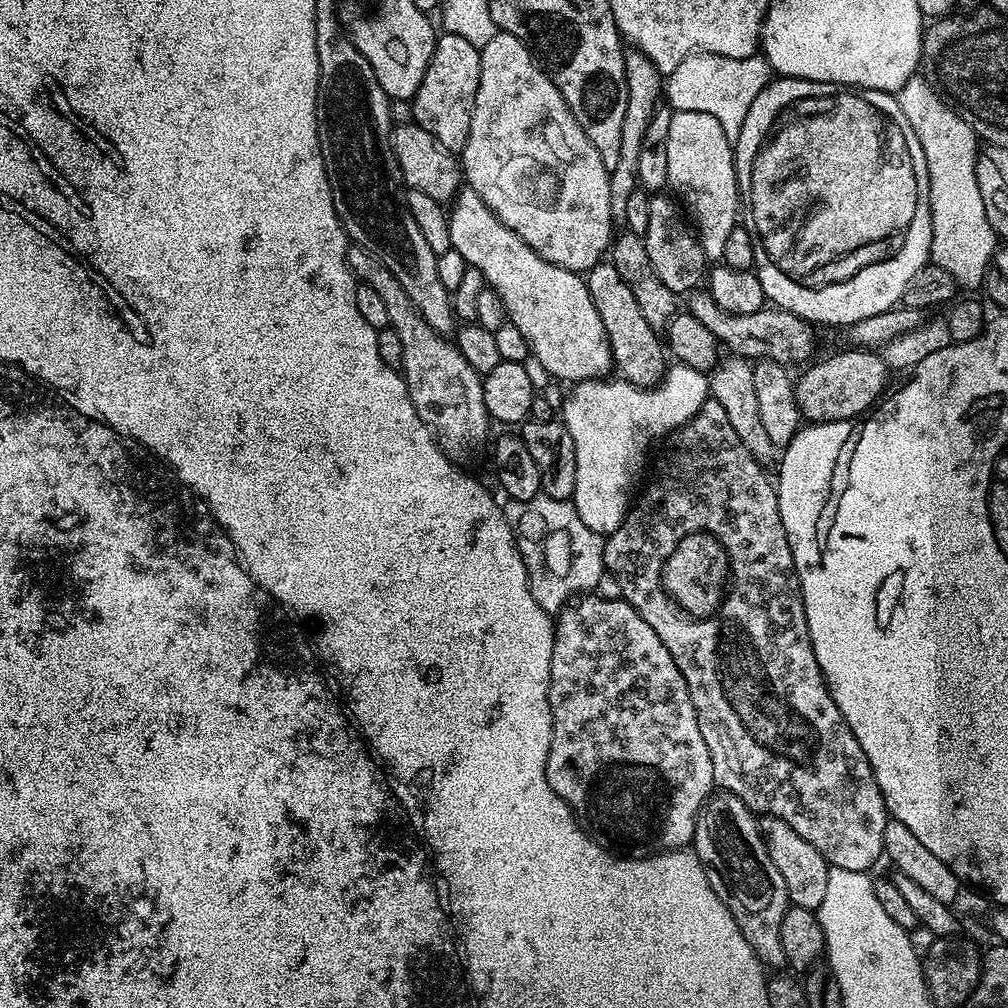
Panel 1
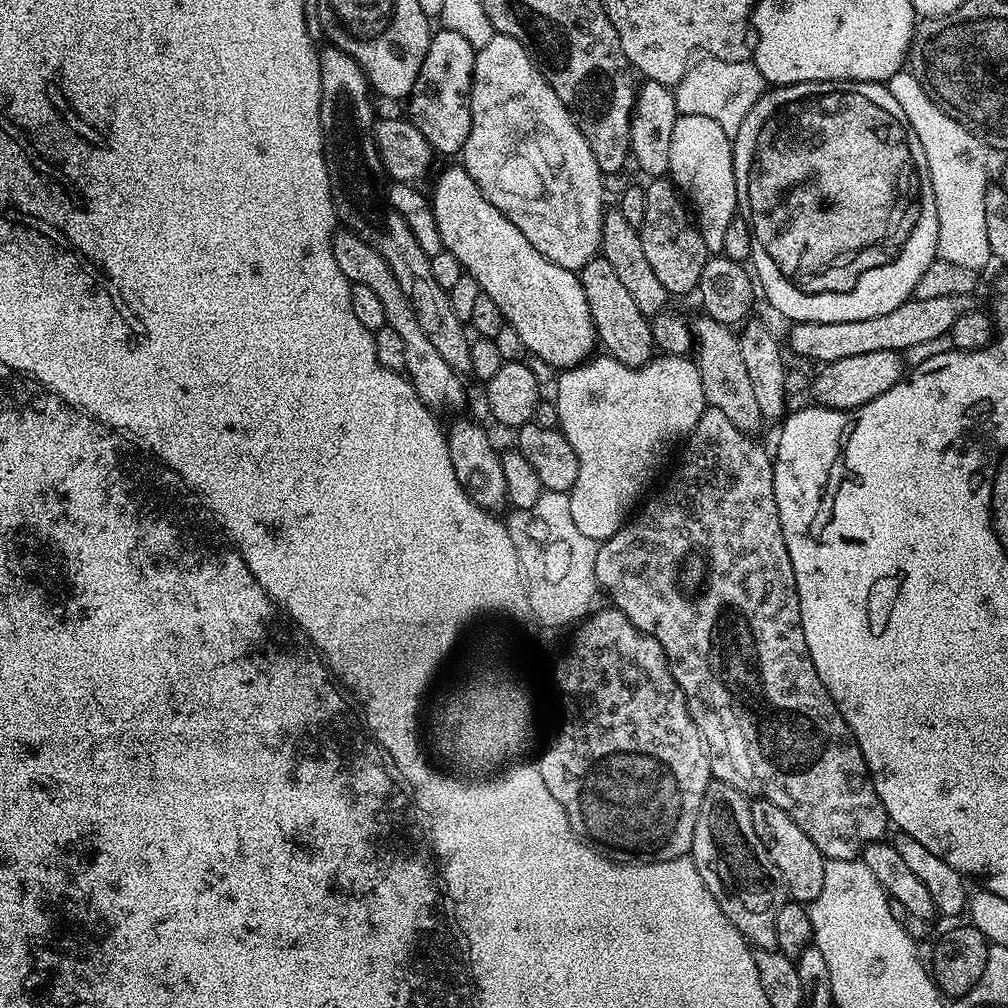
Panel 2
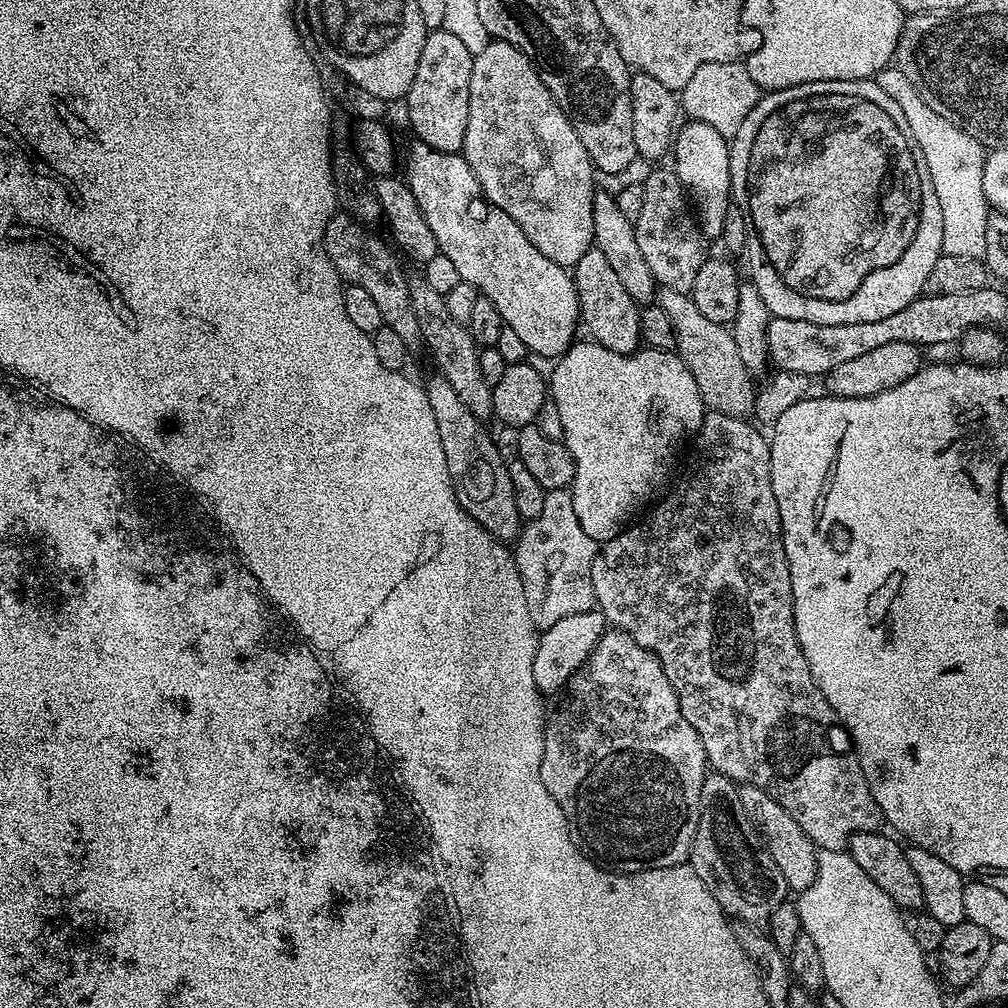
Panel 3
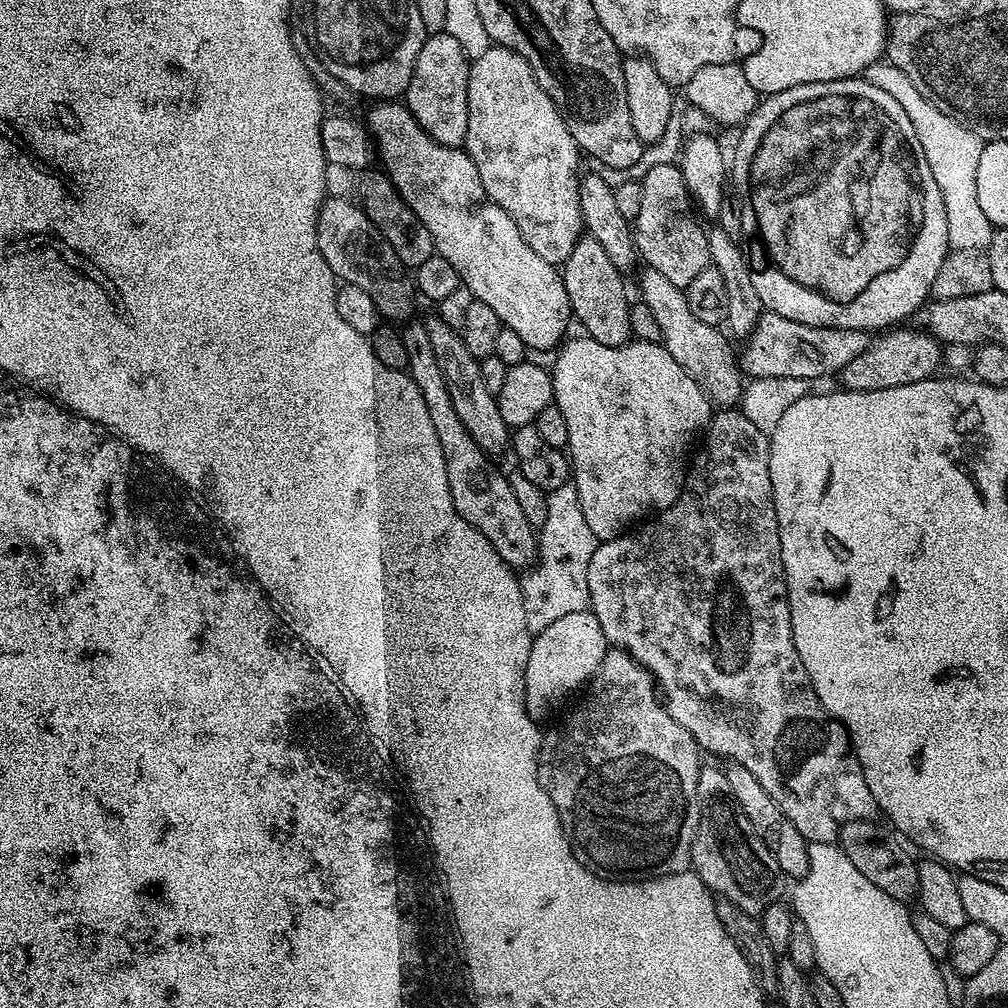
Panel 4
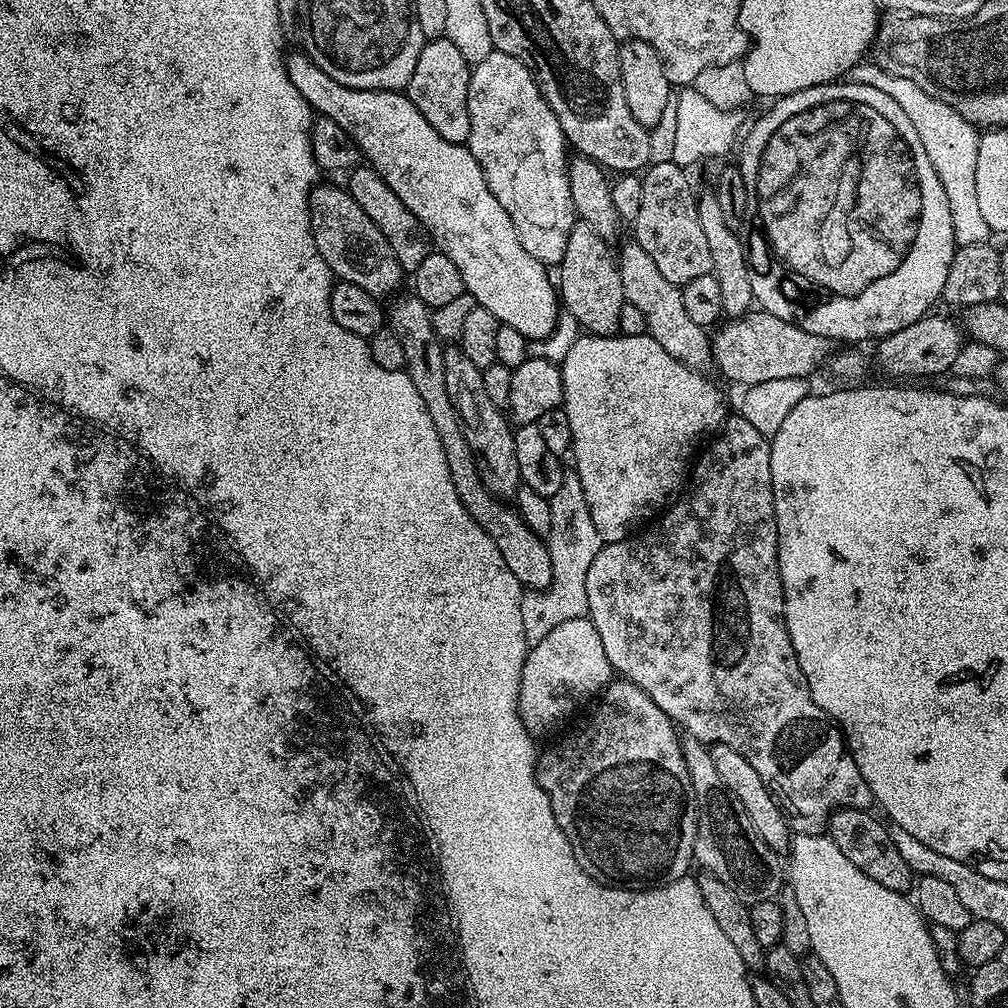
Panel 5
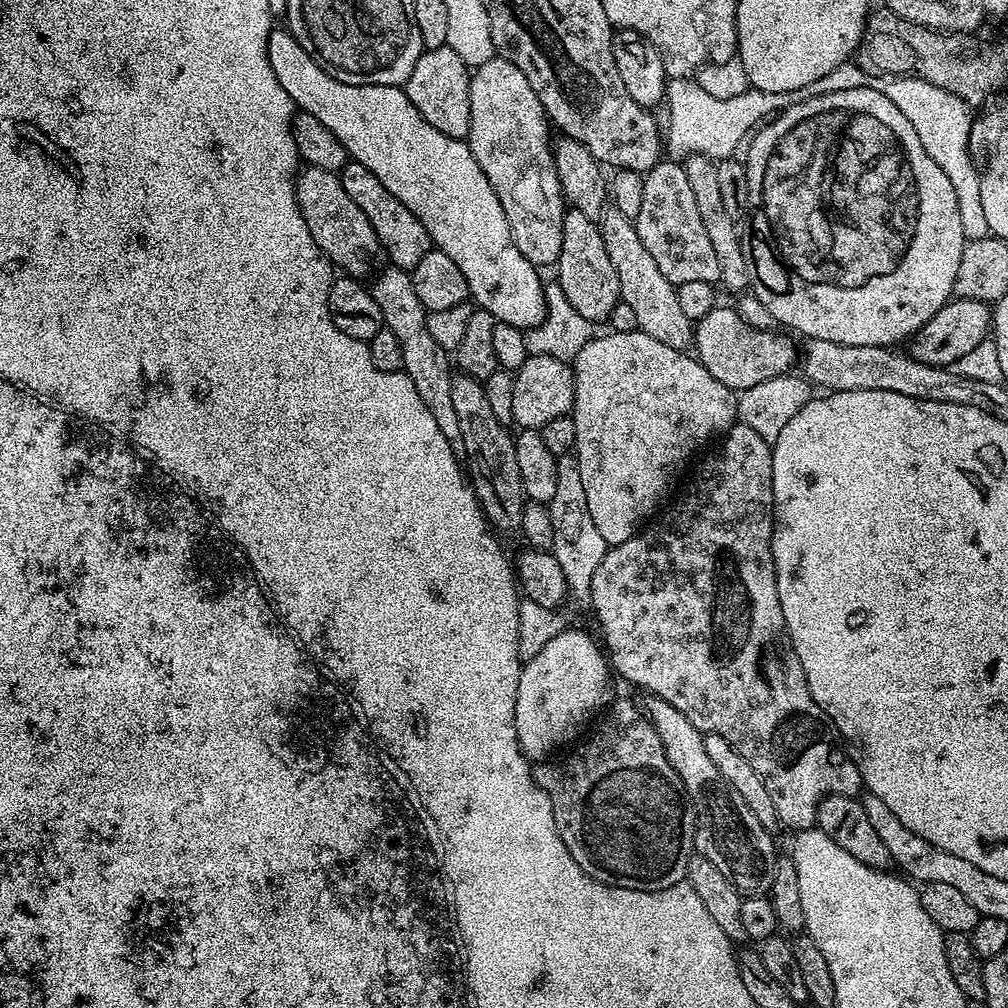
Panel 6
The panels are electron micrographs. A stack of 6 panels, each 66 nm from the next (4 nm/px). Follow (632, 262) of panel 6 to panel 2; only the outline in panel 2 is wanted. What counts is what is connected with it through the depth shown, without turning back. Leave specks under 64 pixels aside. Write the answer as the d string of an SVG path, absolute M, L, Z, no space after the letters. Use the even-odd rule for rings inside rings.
M703 314L697 315L690 327L694 337L694 359L696 369L702 378L702 390L707 407L722 410L738 430L756 434L760 424L765 423L763 414L758 410L758 401L750 383L746 362L742 362L742 350L737 333L727 324L719 324Z

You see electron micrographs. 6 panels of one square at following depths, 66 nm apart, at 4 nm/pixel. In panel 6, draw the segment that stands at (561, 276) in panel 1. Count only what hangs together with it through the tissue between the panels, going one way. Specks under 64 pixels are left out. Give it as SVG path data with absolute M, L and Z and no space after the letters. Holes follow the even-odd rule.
M273 27L268 36L268 57L274 70L274 78L290 94L293 105L306 114L314 114L338 142L347 150L349 157L357 160L414 218L426 226L433 245L446 258L450 258L462 270L466 278L468 295L479 307L485 308L496 321L525 330L536 328L544 318L544 284L538 273L537 265L522 258L522 250L514 246L514 238L510 234L510 222L506 222L506 210L502 210L502 202L498 202L498 194L494 194L494 186L486 178L482 166L472 157L464 140L455 140L442 130L434 130L422 114L418 114L418 106L410 102L410 98L400 86L378 86L377 84L343 84L338 78L330 78L302 46L292 37L287 27Z

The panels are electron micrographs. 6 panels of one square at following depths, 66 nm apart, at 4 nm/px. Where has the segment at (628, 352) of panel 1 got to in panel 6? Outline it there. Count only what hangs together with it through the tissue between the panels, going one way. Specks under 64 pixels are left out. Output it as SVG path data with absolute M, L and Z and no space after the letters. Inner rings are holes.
M569 207L564 213L562 254L555 262L554 271L555 279L560 282L567 301L579 314L594 326L599 325L599 320L607 321L608 315L620 300L618 270L614 262L610 262L610 254L606 254L606 242L602 242L599 223L586 218L582 210Z

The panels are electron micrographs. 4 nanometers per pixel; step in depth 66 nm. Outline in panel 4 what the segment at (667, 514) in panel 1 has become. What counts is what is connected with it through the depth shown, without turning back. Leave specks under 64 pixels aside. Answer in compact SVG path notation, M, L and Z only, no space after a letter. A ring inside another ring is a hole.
M728 406L717 411L706 429L706 435L703 437L704 445L702 445L703 440L699 445L700 453L696 457L695 455L691 457L678 502L674 502L674 506L670 506L666 511L653 515L647 522L633 527L624 535L597 543L594 558L590 558L588 567L590 611L598 618L602 634L606 634L609 645L612 648L623 648L652 675L674 722L686 726L705 753L732 756L728 758L746 766L746 770L750 770L750 774L758 778L758 783L765 788L766 794L770 794L770 798L778 802L782 814L786 814L786 818L794 822L798 834L802 834L809 844L830 844L839 841L840 831L842 826L846 826L846 822L873 819L878 809L874 802L874 794L870 794L870 786L866 786L862 766L852 753L848 742L848 731L824 709L806 674L806 666L802 666L802 658L798 658L798 650L794 650L788 591L782 566L780 527L770 482L769 439L769 433L758 430L758 426L754 426L754 422L750 422L750 418L746 418L746 414L735 407Z

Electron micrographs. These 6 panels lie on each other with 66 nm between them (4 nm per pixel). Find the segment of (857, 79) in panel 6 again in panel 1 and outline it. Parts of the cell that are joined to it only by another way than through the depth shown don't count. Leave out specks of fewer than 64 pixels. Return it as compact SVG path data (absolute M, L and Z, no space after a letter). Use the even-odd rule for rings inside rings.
M923 74L911 76L895 93L902 114L906 114L910 126L914 126L914 134L918 134L918 142L922 142L922 154L926 154L932 211L931 263L942 266L961 289L979 289L984 283L988 265L998 251L998 237L990 222L986 222L982 194L978 194L978 178L974 174L978 137L969 124L962 126L962 118L944 112L938 104L939 96Z

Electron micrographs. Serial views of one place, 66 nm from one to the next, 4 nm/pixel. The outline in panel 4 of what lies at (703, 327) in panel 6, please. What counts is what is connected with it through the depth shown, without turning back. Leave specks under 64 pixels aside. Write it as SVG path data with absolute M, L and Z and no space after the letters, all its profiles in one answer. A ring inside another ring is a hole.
M765 310L761 312L754 330L743 341L742 372L748 378L802 378L815 382L823 376L835 377L850 362L854 362L854 358L858 358L869 343L869 333L862 330L806 326Z

